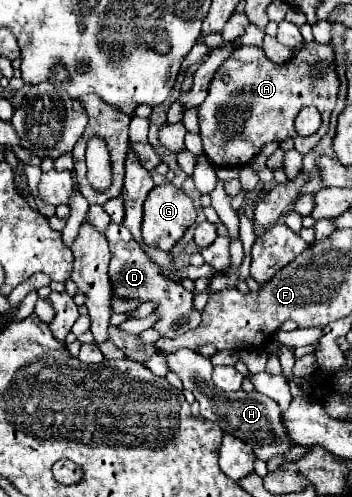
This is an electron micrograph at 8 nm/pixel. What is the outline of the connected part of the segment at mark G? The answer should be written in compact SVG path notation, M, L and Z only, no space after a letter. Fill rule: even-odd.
M172 183L156 185L146 203L144 203L144 221L142 221L142 237L150 247L158 247L164 251L170 251L176 241L184 235L184 231L196 221L196 209L192 199Z

